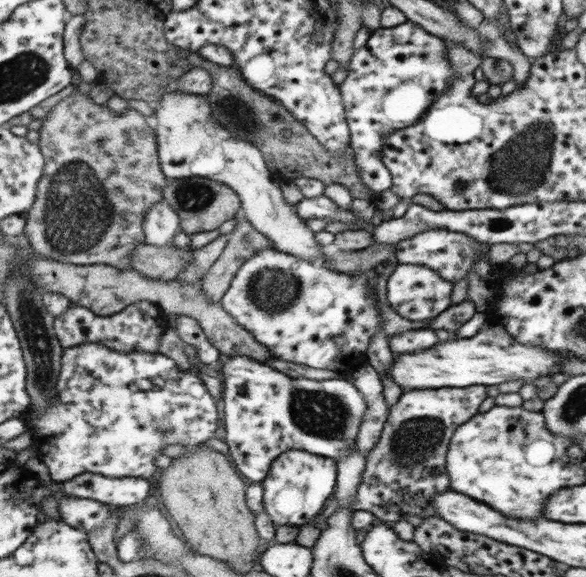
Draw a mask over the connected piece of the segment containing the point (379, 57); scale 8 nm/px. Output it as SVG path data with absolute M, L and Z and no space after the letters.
M410 19L394 28L375 29L368 37L366 45L354 51L348 65L348 75L339 85L339 89L351 135L349 147L355 155L362 183L370 191L380 194L392 186L391 173L382 163L382 144L385 139L398 130L413 127L431 104L434 104L434 100L450 88L452 82L454 82L454 71L452 71L452 63L448 61L446 43L440 37L426 32Z

